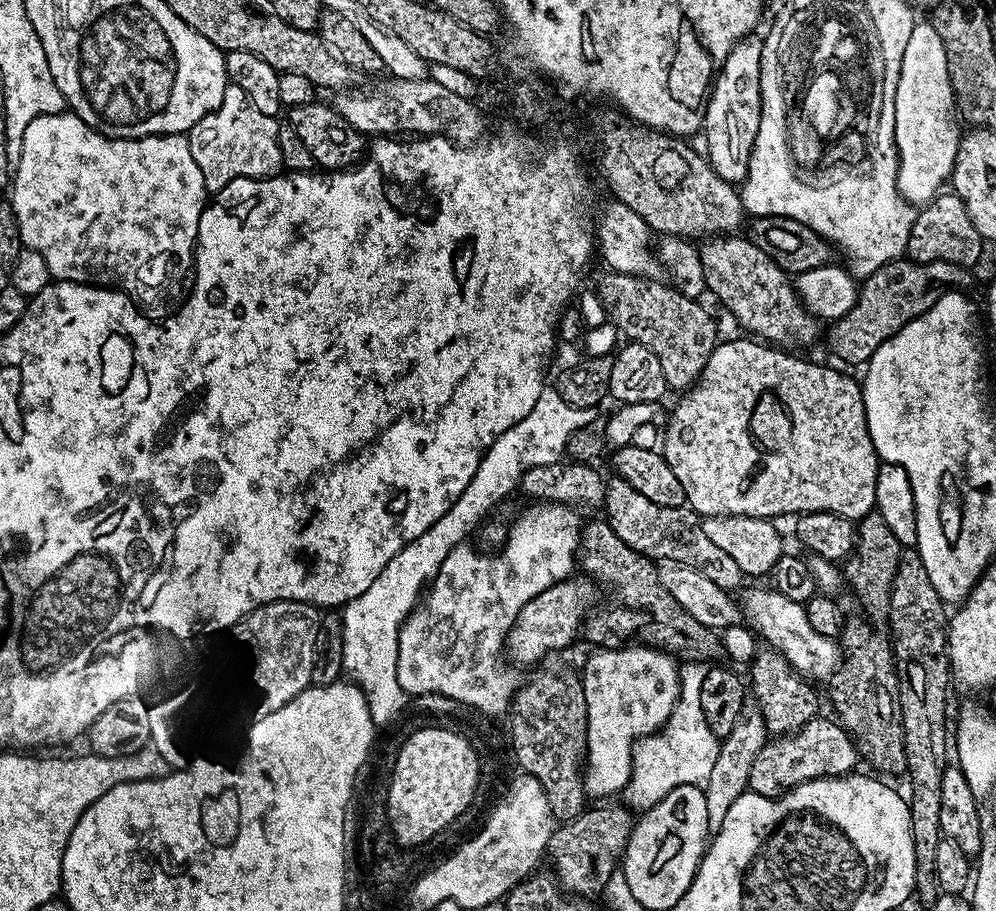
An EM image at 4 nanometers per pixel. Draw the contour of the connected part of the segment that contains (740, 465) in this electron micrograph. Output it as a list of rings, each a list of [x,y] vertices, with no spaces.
[[[744,338],[748,340],[728,340],[717,343],[716,349],[710,354],[710,358],[706,362],[706,366],[702,370],[702,374],[696,379],[695,384],[683,393],[684,396],[676,404],[676,409],[671,409],[670,415],[667,417],[666,427],[662,432],[662,455],[666,458],[666,462],[670,466],[670,470],[674,470],[674,475],[678,477],[678,482],[682,482],[682,490],[684,491],[684,499],[688,507],[692,508],[701,518],[706,516],[762,516],[765,518],[777,518],[776,516],[788,516],[791,512],[795,514],[803,514],[805,512],[832,512],[835,516],[844,516],[847,520],[859,522],[862,517],[868,515],[876,506],[874,498],[874,488],[876,479],[878,478],[878,470],[882,463],[879,456],[874,450],[874,442],[870,438],[870,430],[866,422],[866,410],[864,409],[864,393],[861,385],[856,384],[844,372],[839,372],[836,368],[827,368],[824,364],[815,364],[812,360],[803,360],[800,356],[791,356],[791,351],[781,350],[776,346],[769,346],[767,343],[761,342],[756,338]]]

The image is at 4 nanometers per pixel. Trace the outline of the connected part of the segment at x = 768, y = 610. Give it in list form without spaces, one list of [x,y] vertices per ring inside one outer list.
[[[767,587],[756,588],[745,594],[743,619],[763,643],[765,640],[770,647],[777,648],[789,660],[785,661],[801,676],[813,681],[827,681],[842,664],[842,649],[839,643],[835,639],[818,634],[818,631],[810,626],[805,605],[790,602],[790,598],[778,594],[775,587]]]

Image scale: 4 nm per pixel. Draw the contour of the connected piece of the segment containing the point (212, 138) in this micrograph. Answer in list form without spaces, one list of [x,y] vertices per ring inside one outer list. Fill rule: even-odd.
[[[229,83],[224,97],[215,112],[208,112],[188,133],[190,154],[202,170],[204,187],[209,193],[222,191],[231,180],[238,178],[267,178],[275,176],[283,169],[282,151],[278,142],[279,123],[277,117],[262,114],[238,90]]]

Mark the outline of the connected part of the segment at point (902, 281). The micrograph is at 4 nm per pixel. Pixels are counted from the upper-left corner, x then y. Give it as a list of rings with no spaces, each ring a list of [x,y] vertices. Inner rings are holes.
[[[907,258],[892,260],[882,265],[874,274],[863,277],[859,285],[856,301],[844,317],[835,321],[828,332],[828,344],[840,360],[848,364],[867,365],[868,360],[902,326],[918,318],[945,290],[968,290],[972,284],[973,273],[961,264],[950,262],[930,262],[918,264]]]

